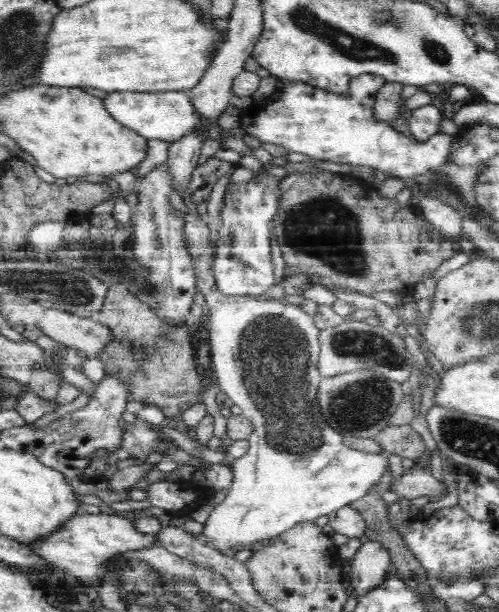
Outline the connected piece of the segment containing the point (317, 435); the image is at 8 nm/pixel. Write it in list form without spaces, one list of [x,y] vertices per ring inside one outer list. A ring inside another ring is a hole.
[[[189,136],[179,140],[175,143],[170,143],[168,146],[168,158],[165,163],[167,168],[167,174],[169,174],[169,180],[171,180],[171,191],[175,191],[183,205],[185,205],[185,211],[183,211],[183,246],[191,258],[191,265],[193,266],[193,274],[195,274],[195,288],[197,291],[203,295],[205,303],[207,303],[206,310],[208,310],[208,319],[207,319],[207,329],[209,333],[208,343],[210,343],[209,351],[211,351],[212,362],[214,367],[214,375],[218,380],[220,385],[221,394],[228,396],[230,400],[242,409],[242,415],[245,416],[251,424],[253,424],[254,431],[252,435],[249,435],[248,443],[249,450],[246,455],[243,457],[233,460],[232,471],[233,474],[232,482],[230,488],[227,490],[226,499],[219,504],[212,512],[208,520],[204,524],[204,536],[207,541],[205,541],[209,546],[212,546],[215,549],[220,551],[229,552],[229,547],[233,545],[249,545],[253,541],[259,541],[259,539],[265,539],[265,537],[271,537],[271,535],[279,535],[287,529],[291,529],[293,525],[301,523],[303,521],[313,522],[317,517],[322,515],[328,515],[331,511],[339,509],[340,507],[351,506],[355,501],[359,501],[371,493],[373,489],[377,489],[377,485],[381,478],[387,471],[389,471],[389,455],[380,452],[380,453],[367,453],[365,451],[356,451],[355,449],[349,449],[345,447],[343,442],[343,435],[334,433],[332,427],[327,426],[327,423],[323,420],[321,416],[321,410],[317,405],[317,391],[318,385],[321,381],[322,375],[319,371],[317,361],[319,357],[319,336],[320,329],[316,326],[315,320],[300,306],[294,304],[285,304],[280,303],[279,301],[267,301],[265,299],[257,299],[257,296],[248,296],[248,295],[229,295],[228,293],[223,293],[216,284],[216,277],[214,274],[214,261],[215,261],[215,251],[211,247],[211,231],[209,231],[208,223],[206,217],[199,215],[197,211],[197,201],[194,201],[194,193],[191,185],[191,180],[193,179],[193,172],[197,169],[199,165],[199,158],[201,156],[201,138],[197,136]]]

